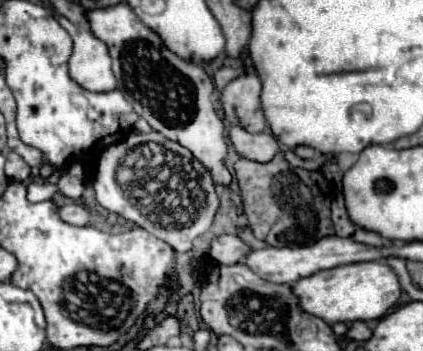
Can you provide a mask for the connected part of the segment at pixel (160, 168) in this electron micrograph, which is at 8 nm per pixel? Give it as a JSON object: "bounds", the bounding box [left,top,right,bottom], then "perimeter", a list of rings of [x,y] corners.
{"bounds":[92,132,220,252],"perimeter":[[[130,132],[106,148],[98,158],[92,186],[98,204],[108,212],[138,224],[178,252],[192,248],[192,240],[212,226],[220,208],[212,176],[204,164],[188,148],[152,132]]]}

